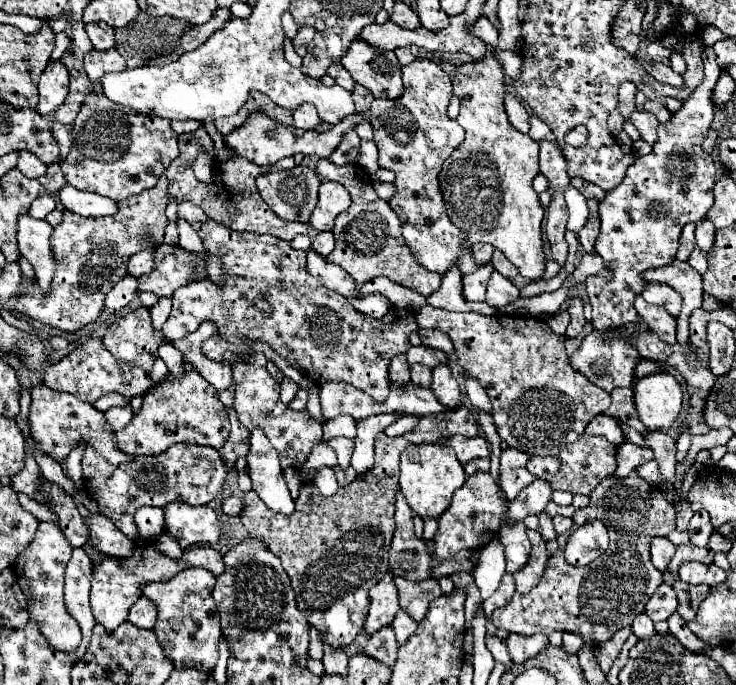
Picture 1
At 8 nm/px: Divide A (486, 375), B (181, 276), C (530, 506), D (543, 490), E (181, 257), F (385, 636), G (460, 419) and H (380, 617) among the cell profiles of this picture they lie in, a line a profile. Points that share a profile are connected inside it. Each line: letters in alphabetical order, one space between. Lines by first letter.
A
B E
C D
F
G
H

